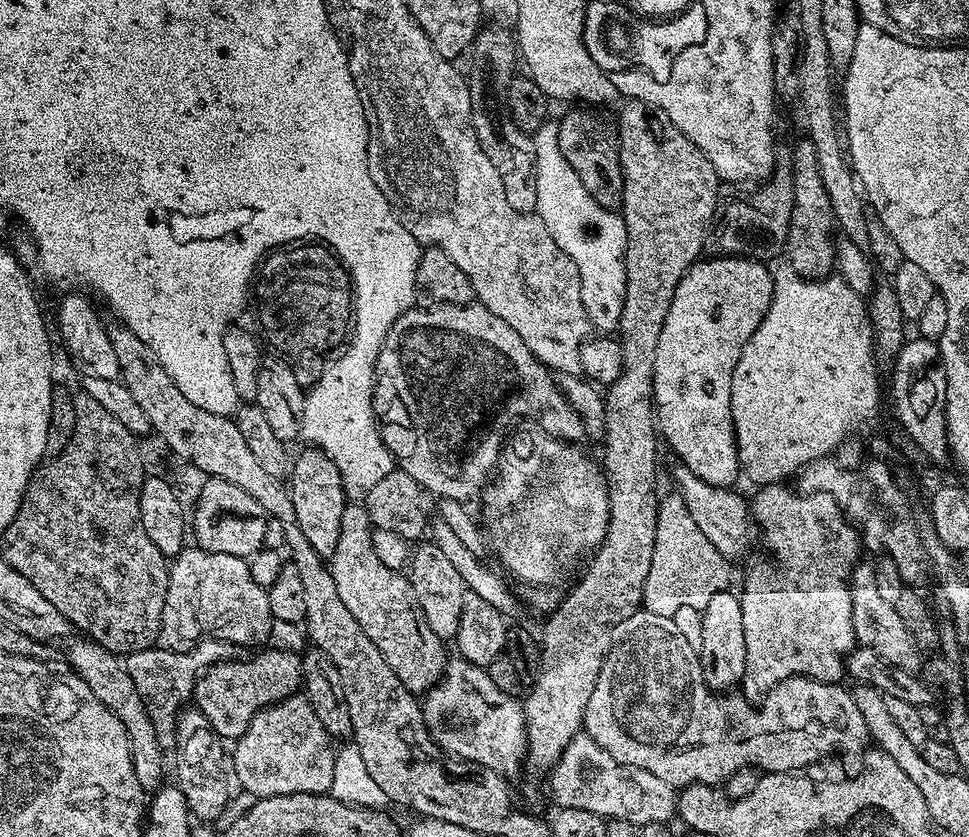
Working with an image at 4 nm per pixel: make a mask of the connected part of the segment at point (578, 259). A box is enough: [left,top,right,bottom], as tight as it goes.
[534,122,628,334]

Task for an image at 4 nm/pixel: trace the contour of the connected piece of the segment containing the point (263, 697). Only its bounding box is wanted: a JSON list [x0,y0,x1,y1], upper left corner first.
[194,648,302,742]

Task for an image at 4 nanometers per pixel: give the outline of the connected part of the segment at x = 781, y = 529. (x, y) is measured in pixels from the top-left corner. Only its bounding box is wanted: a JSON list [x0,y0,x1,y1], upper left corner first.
[738,483,862,698]

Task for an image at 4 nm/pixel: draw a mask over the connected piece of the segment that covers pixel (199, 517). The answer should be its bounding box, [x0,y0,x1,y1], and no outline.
[190,476,269,558]

